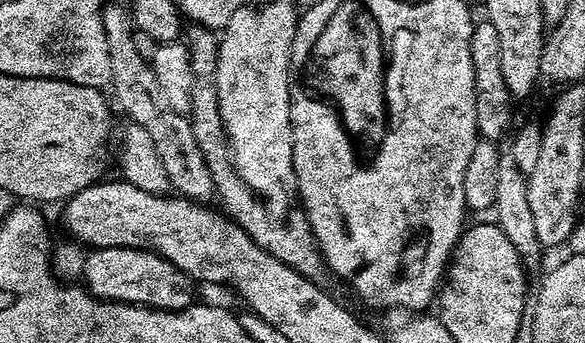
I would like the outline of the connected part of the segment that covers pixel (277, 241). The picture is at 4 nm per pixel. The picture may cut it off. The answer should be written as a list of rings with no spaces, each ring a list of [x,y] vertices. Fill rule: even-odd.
[[[192,24],[186,30],[185,44],[187,50],[191,52],[191,66],[195,76],[195,91],[189,114],[193,127],[193,139],[197,139],[197,147],[201,147],[203,158],[209,167],[209,175],[215,184],[214,196],[217,201],[219,197],[218,204],[222,212],[235,224],[241,226],[265,251],[269,251],[269,255],[281,259],[281,263],[293,267],[293,271],[297,271],[305,279],[316,283],[326,282],[329,270],[323,261],[321,251],[315,247],[315,236],[307,222],[306,213],[295,211],[296,213],[292,212],[286,219],[272,219],[263,206],[263,201],[244,183],[241,175],[237,175],[231,158],[231,149],[227,146],[227,132],[221,119],[221,107],[217,103],[215,76],[219,37],[216,30],[206,29],[204,25]]]

